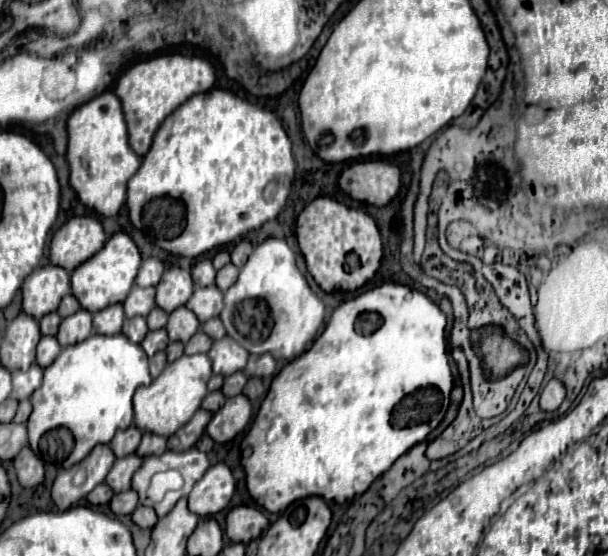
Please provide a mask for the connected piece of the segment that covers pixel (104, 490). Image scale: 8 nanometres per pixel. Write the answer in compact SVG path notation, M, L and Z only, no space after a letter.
M100 483L98 487L94 487L90 493L88 493L88 501L92 503L92 505L106 505L106 503L110 503L110 499L112 499L112 489L106 485L106 483Z

